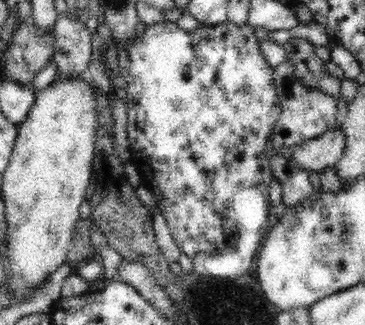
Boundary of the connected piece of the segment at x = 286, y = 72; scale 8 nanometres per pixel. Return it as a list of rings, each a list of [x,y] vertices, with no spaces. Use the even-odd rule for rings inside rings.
[[[285,60],[274,68],[273,71],[274,84],[281,103],[281,114],[276,121],[272,135],[272,145],[274,150],[270,155],[276,155],[284,158],[289,162],[291,169],[292,151],[291,148],[301,145],[301,143],[316,139],[320,134],[336,128],[336,98],[316,89],[310,89],[304,86],[300,78],[294,74],[294,64]]]

